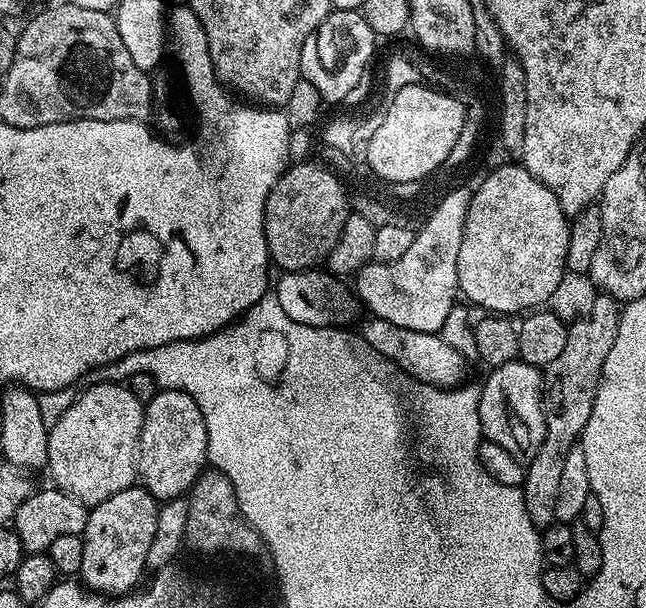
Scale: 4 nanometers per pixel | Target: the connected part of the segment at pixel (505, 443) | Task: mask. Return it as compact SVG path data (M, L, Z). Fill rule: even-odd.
M519 358L493 367L488 372L480 388L480 431L483 439L498 442L522 462L527 462L538 454L544 437L544 402L542 399L541 369L530 366Z

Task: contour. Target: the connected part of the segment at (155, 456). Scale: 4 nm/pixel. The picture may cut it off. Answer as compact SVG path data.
M166 388L145 403L138 453L139 483L158 502L184 496L208 464L208 435L202 410L190 394Z

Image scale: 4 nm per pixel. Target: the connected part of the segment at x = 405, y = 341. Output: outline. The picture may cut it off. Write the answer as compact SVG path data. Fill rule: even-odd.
M368 318L358 334L378 354L392 360L407 376L421 380L424 384L433 384L439 388L454 388L465 383L464 364L466 358L454 346L445 342L443 335L422 330L406 330L406 326L394 326L394 322L386 322Z

